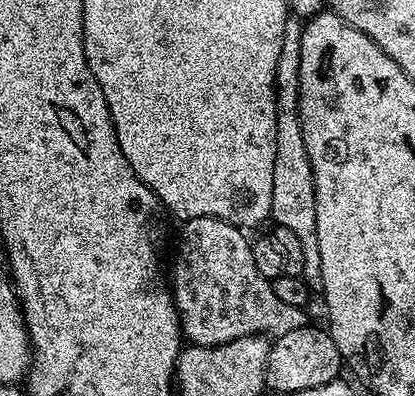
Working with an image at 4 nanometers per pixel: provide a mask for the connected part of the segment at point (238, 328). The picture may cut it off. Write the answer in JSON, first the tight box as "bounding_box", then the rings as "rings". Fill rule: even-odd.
{"bounding_box":[170,216,307,346],"rings":[[[207,216],[187,220],[182,227],[172,280],[170,276],[170,290],[180,316],[181,333],[191,345],[216,346],[255,335],[275,338],[307,325],[305,309],[280,301],[271,281],[260,274],[255,265],[251,241],[245,237],[247,235],[239,225],[216,216]]]}

